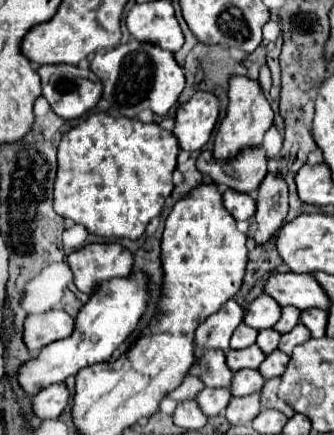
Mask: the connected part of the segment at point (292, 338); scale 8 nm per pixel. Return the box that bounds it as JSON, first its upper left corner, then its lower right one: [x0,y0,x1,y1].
[279,323,311,355]

